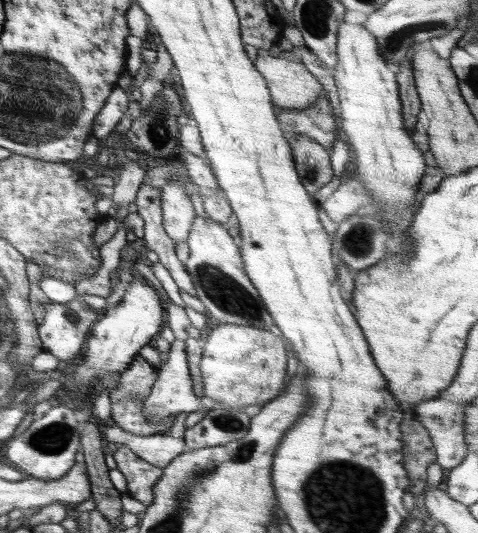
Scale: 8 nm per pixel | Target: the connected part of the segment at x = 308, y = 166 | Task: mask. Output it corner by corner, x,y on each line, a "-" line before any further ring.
296,134
296,137
289,140
289,145
296,174
308,195
313,196
322,186
332,181
330,153
316,140
304,134

